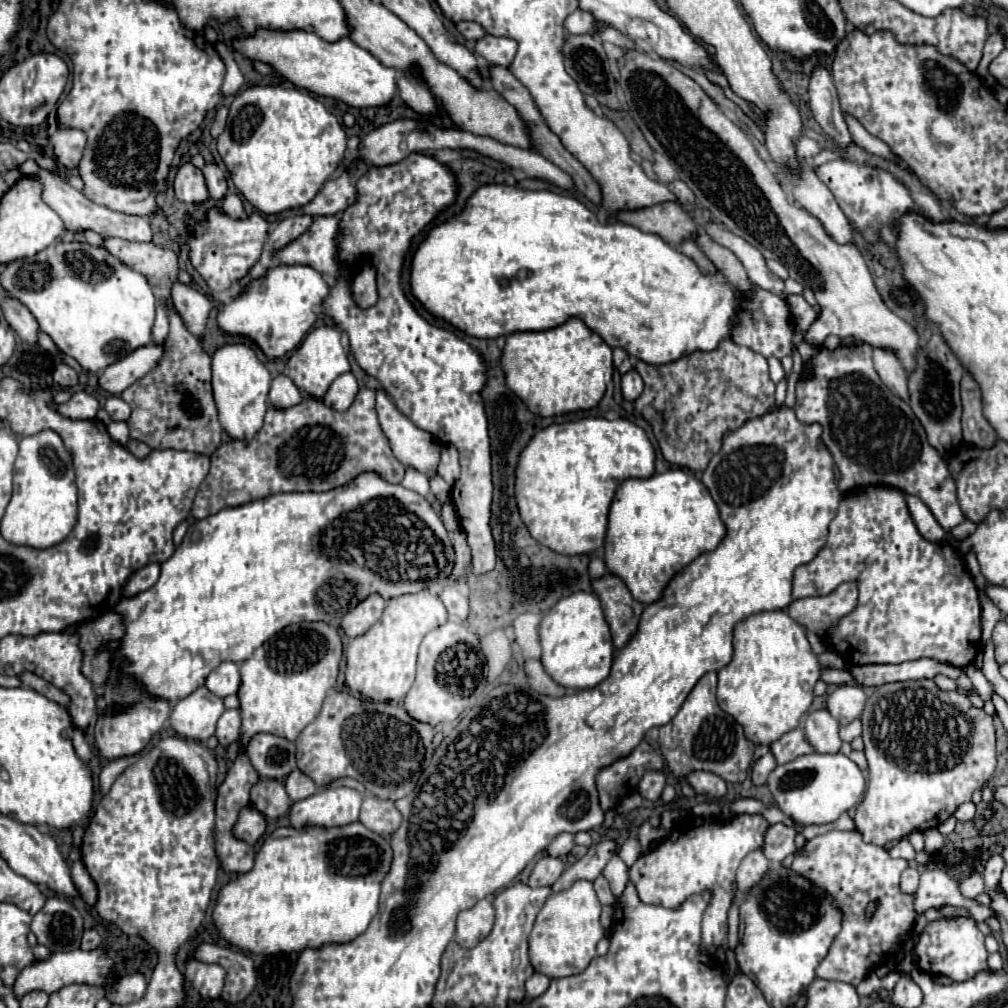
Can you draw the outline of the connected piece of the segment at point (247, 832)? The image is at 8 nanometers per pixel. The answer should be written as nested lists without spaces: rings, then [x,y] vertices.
[[[246,807],[246,811],[242,811],[242,815],[238,817],[238,823],[234,827],[234,835],[250,845],[256,845],[260,841],[260,837],[266,833],[266,817],[254,809],[254,807]]]

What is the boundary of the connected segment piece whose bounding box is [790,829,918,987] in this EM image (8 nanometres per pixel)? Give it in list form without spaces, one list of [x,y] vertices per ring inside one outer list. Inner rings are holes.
[[[828,831],[824,835],[818,835],[796,853],[792,861],[792,871],[796,871],[800,877],[808,879],[814,887],[824,889],[832,899],[838,911],[842,911],[842,931],[836,935],[834,943],[830,945],[828,955],[820,961],[816,967],[816,975],[820,979],[832,979],[832,981],[844,981],[852,987],[858,987],[864,977],[868,977],[876,967],[882,963],[888,963],[896,957],[896,951],[902,943],[902,939],[912,931],[916,923],[916,909],[914,901],[916,895],[908,895],[900,891],[900,875],[908,867],[906,859],[892,859],[890,853],[884,847],[864,843],[858,831]],[[876,903],[876,911],[872,915],[866,913],[868,905]]]

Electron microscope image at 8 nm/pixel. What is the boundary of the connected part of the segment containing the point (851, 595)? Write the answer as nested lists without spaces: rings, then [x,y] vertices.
[[[848,581],[838,585],[830,595],[792,601],[786,611],[802,627],[824,639],[828,631],[834,629],[844,615],[856,609],[856,603],[858,603],[858,583]]]

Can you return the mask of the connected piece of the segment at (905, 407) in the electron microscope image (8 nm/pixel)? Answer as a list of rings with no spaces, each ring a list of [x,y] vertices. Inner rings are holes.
[[[806,343],[798,345],[798,351],[804,361],[804,369],[810,371],[808,379],[800,379],[796,385],[796,417],[802,423],[820,423],[824,427],[822,439],[826,447],[832,451],[836,467],[840,471],[838,487],[842,493],[850,493],[856,489],[866,489],[872,485],[890,485],[898,487],[906,493],[918,495],[926,507],[932,511],[936,521],[942,525],[942,529],[950,531],[958,521],[964,521],[964,515],[960,511],[960,505],[956,501],[956,485],[950,477],[950,471],[946,467],[946,461],[930,447],[926,433],[922,425],[918,423],[918,417],[910,411],[910,405],[902,399],[898,399],[890,389],[880,381],[878,373],[872,365],[872,347],[862,343],[854,347],[840,345],[834,351],[828,351],[824,347],[810,347]]]

